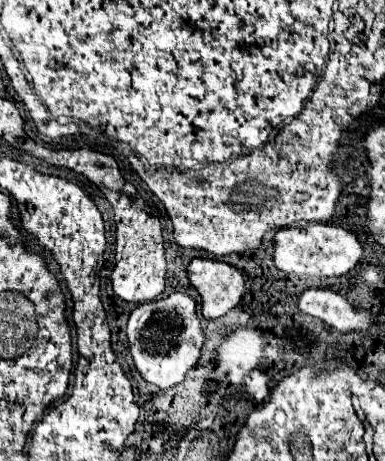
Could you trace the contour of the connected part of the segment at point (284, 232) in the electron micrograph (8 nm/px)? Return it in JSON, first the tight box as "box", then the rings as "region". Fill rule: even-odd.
{"box":[274,225,362,277],"region":[[[302,225],[284,227],[274,235],[274,265],[284,273],[304,277],[340,277],[358,265],[362,245],[354,233],[336,225]]]}

